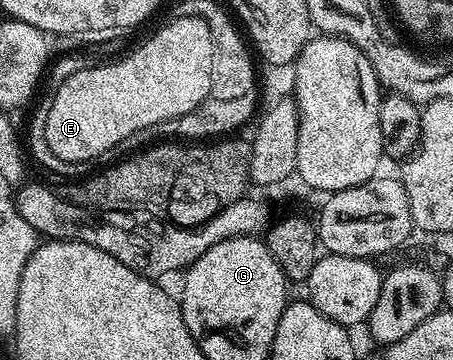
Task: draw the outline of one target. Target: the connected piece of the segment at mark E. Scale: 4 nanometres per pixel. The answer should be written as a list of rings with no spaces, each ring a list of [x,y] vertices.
[[[173,16],[142,46],[122,56],[118,62],[105,62],[102,66],[86,65],[53,90],[53,99],[46,109],[46,138],[54,156],[61,161],[92,163],[92,158],[105,154],[125,143],[127,136],[141,130],[160,127],[162,122],[183,112],[191,112],[200,102],[210,97],[211,64],[213,63],[213,37],[205,19],[196,16]]]

